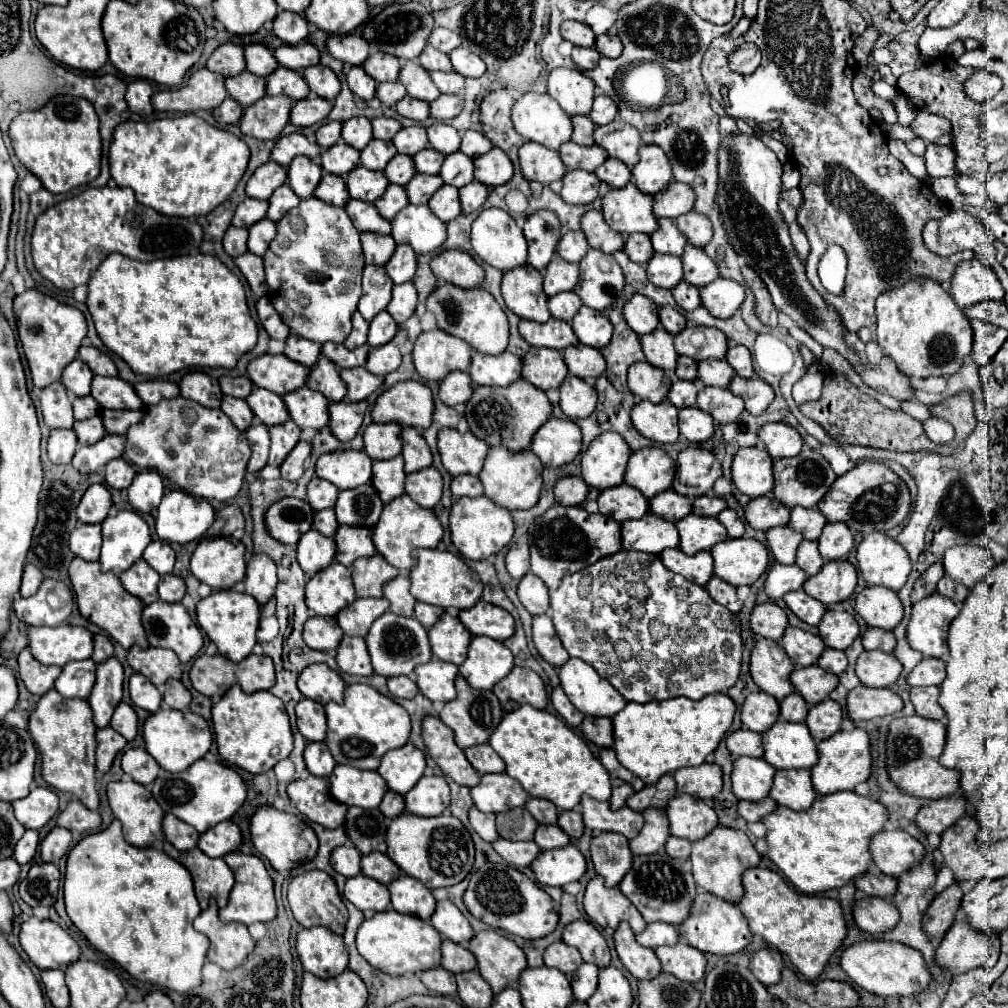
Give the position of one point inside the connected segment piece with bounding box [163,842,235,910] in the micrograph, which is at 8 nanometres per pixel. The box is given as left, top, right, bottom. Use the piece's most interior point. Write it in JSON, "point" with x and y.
{"point":[212,877]}

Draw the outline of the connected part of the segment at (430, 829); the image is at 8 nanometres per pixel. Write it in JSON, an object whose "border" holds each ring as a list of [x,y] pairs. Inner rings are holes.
{"border":[[[409,812],[399,814],[387,828],[387,856],[411,878],[421,880],[427,888],[459,884],[473,866],[473,840],[467,828],[451,814],[421,818]]]}

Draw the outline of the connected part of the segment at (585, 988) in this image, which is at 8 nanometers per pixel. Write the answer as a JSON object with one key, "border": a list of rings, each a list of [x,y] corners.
{"border":[[[581,964],[571,976],[571,988],[575,1000],[585,1002],[597,990],[597,972],[599,968],[593,964]]]}

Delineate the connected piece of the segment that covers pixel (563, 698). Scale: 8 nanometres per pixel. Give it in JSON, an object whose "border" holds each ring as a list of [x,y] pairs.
{"border":[[[561,686],[553,688],[553,694],[551,694],[551,702],[555,706],[555,710],[563,716],[563,720],[569,724],[569,726],[579,726],[583,722],[583,714],[569,702],[567,694],[563,692]]]}

